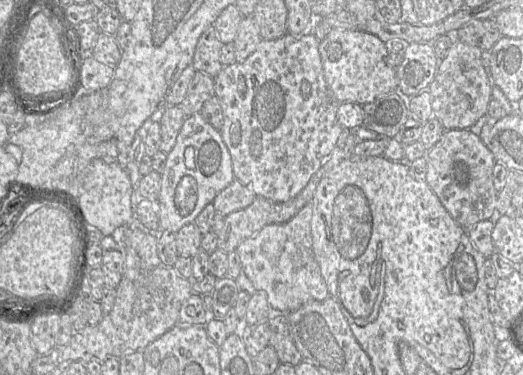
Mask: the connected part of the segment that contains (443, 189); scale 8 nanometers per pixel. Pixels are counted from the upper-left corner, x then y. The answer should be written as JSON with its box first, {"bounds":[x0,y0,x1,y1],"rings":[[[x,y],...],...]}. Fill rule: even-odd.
{"bounds":[425,129,497,231],"rings":[[[470,129],[445,130],[425,155],[425,181],[461,227],[468,231],[482,220],[494,221],[497,215],[497,191],[493,185],[492,172],[496,161],[479,135]]]}

